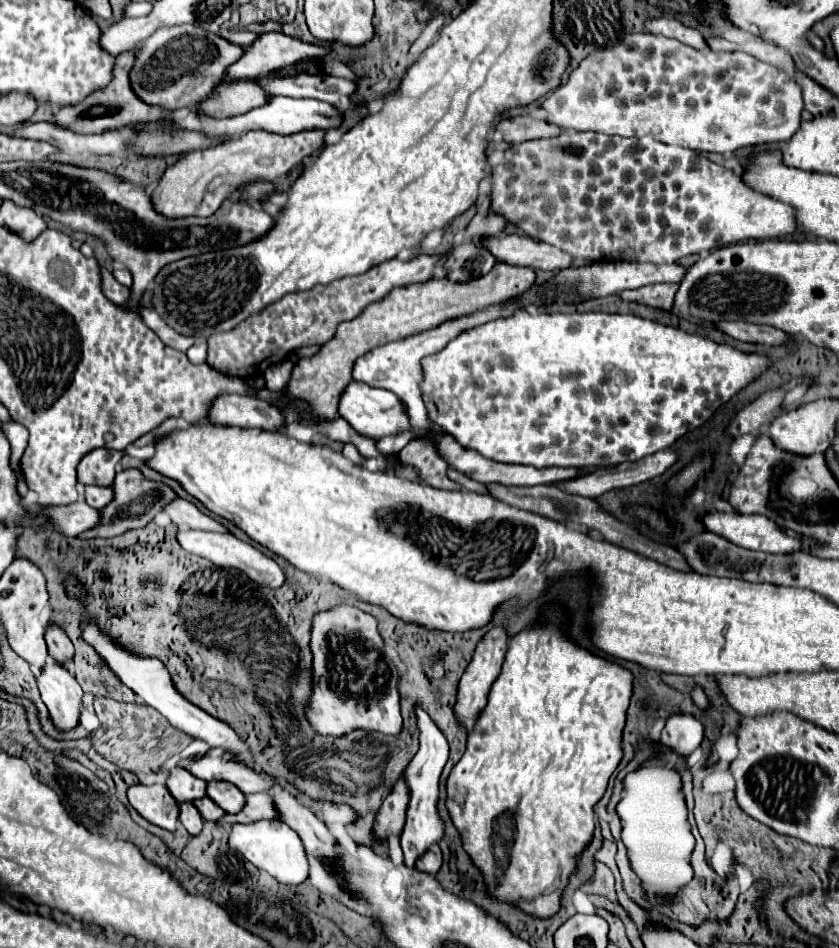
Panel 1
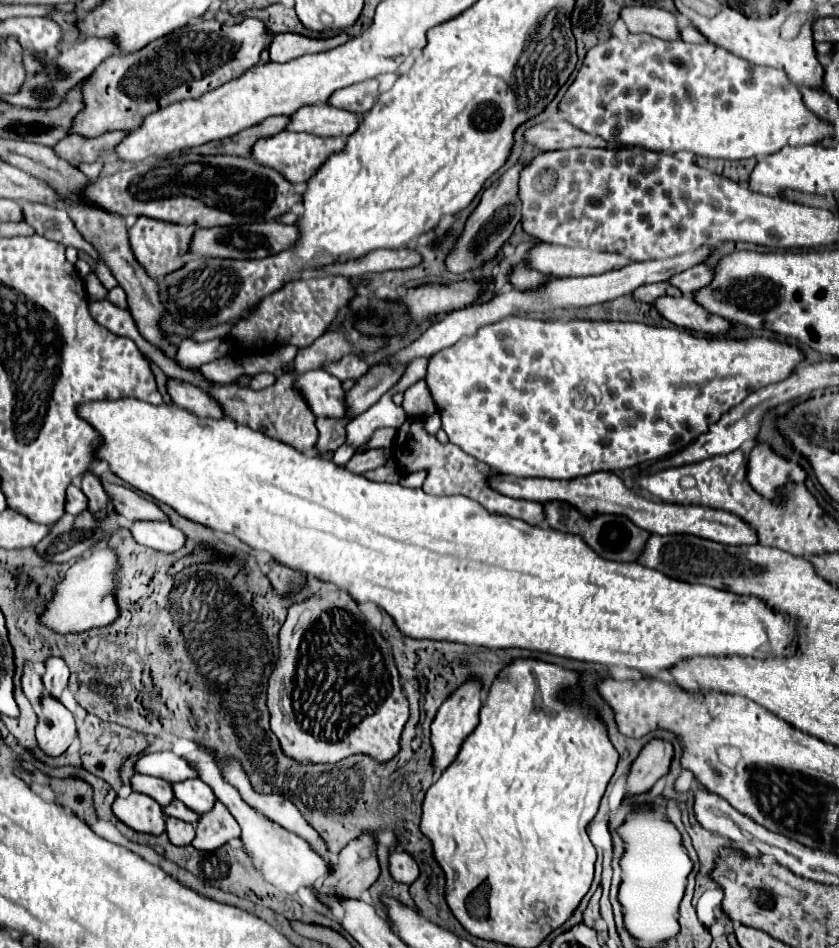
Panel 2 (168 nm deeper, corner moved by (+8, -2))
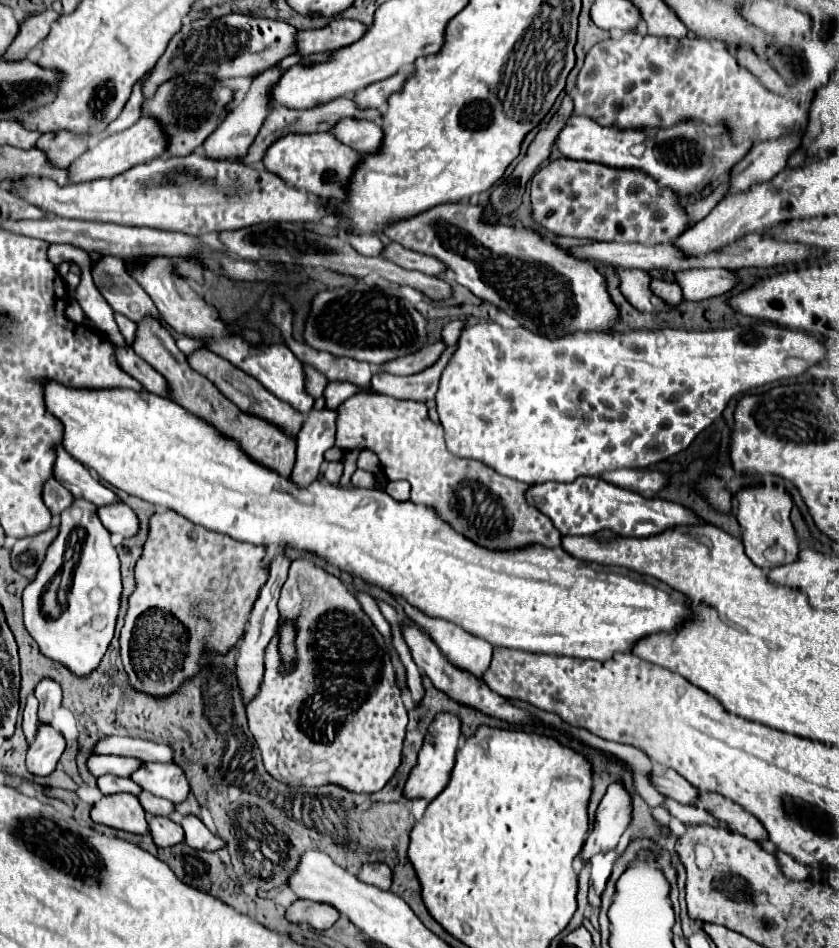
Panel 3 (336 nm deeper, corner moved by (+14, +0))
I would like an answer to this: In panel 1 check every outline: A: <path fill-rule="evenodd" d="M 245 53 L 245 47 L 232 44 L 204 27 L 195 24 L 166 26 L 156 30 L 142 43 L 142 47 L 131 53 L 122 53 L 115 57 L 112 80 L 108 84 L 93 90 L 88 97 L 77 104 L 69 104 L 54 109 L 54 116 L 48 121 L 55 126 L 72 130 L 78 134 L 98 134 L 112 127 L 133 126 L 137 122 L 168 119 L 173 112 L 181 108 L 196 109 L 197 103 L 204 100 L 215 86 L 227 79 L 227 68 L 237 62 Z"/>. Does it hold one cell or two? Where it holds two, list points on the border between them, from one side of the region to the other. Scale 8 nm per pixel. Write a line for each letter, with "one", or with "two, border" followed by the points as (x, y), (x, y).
A: two, border (135, 51), (134, 60), (128, 75), (131, 91), (141, 101), (158, 105), (172, 112)

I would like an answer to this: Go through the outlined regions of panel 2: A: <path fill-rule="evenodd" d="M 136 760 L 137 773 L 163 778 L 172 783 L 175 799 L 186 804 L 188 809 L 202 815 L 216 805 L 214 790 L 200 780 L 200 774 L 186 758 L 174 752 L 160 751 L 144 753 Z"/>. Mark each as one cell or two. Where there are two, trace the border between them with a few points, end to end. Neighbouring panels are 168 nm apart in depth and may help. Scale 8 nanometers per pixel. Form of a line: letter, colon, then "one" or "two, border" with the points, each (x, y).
A: two, border (199, 779), (189, 778), (172, 783)

